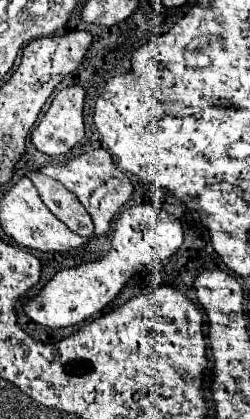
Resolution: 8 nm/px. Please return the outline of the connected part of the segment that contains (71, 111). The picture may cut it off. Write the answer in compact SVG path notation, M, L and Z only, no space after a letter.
M66 87L54 95L48 111L32 131L32 145L44 155L64 155L84 137L84 89Z

